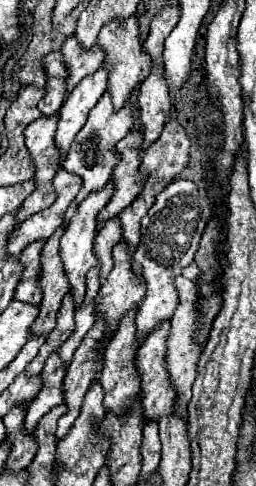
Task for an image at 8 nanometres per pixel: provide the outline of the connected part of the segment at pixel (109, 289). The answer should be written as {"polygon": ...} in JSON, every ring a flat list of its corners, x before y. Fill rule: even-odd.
{"polygon":[[122,240,114,246,114,268,96,298,96,316,108,320,108,334,116,330,128,310,140,306,140,298,144,298,144,286,132,274,132,252]]}

